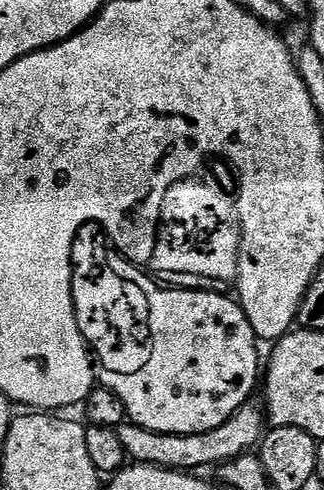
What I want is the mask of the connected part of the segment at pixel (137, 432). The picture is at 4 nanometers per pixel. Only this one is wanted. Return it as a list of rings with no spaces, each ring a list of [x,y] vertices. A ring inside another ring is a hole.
[[[253,402],[241,406],[217,429],[197,434],[165,434],[153,433],[149,429],[130,422],[116,427],[117,435],[126,455],[140,465],[159,466],[168,470],[184,470],[193,472],[203,466],[222,465],[246,453],[250,453],[261,441],[265,432],[264,411]]]

